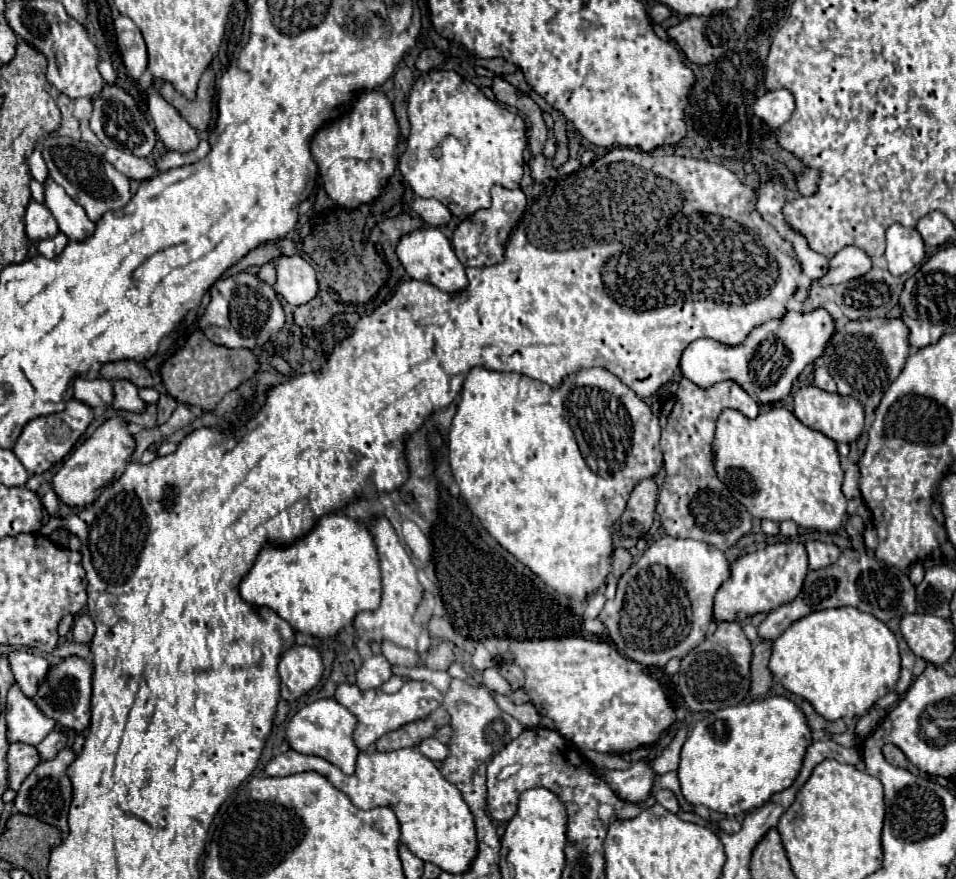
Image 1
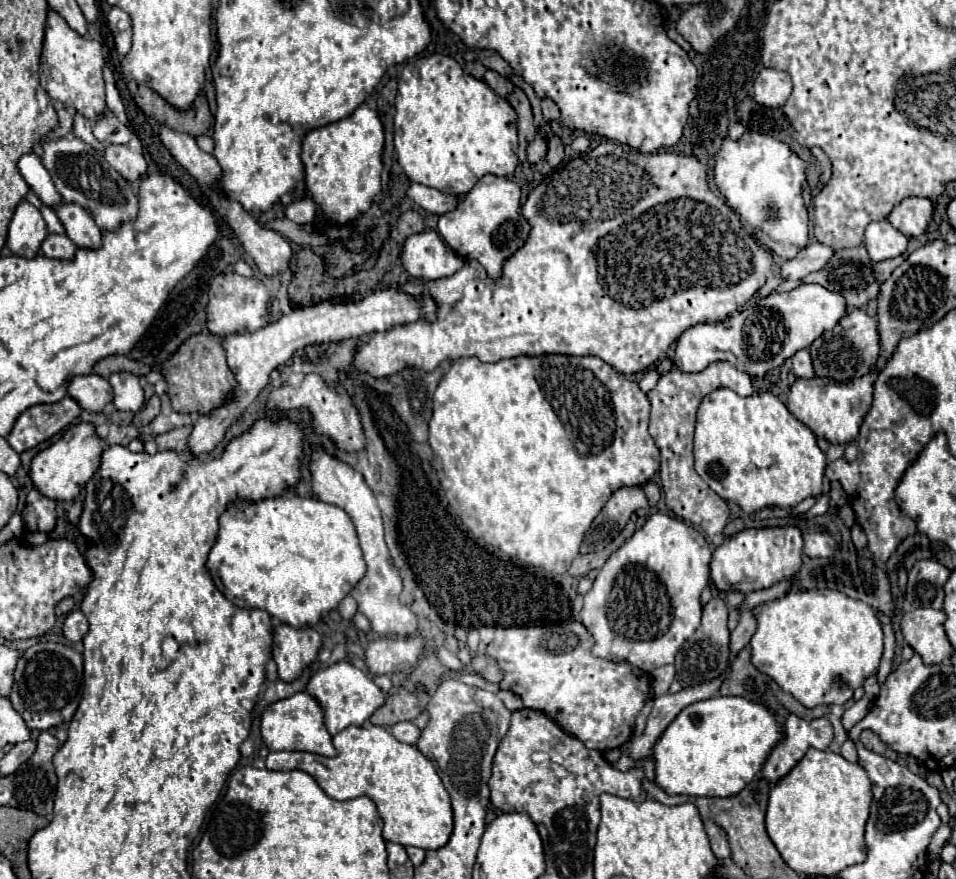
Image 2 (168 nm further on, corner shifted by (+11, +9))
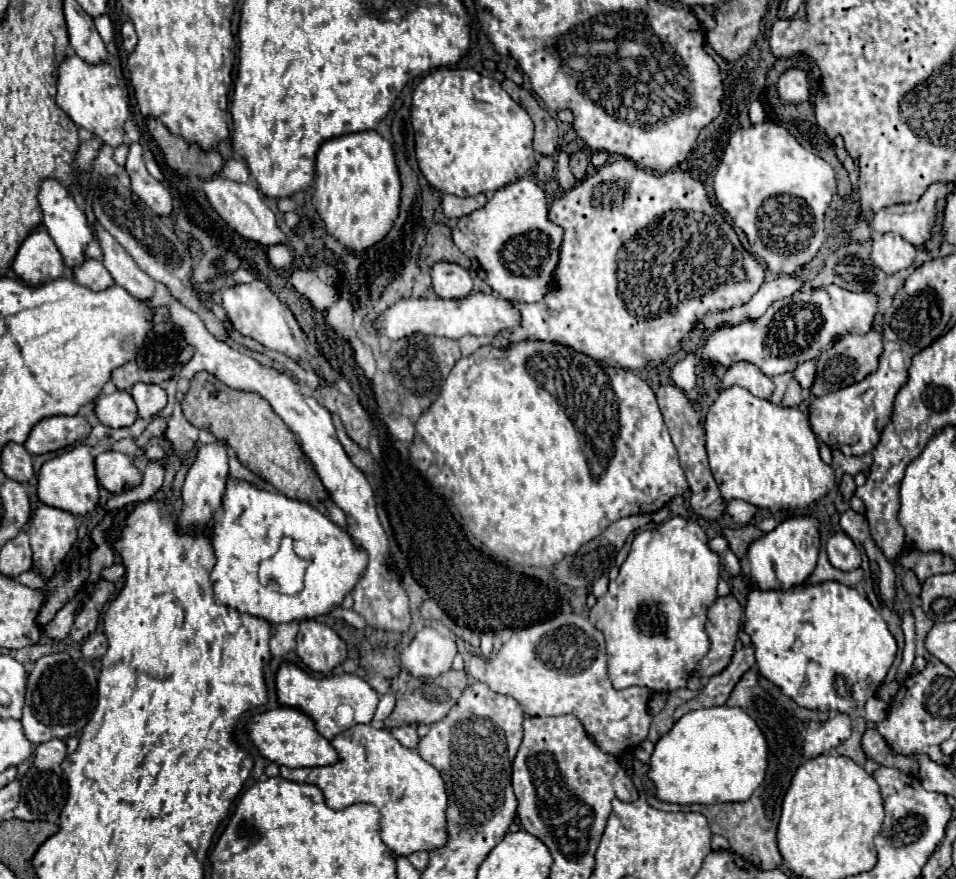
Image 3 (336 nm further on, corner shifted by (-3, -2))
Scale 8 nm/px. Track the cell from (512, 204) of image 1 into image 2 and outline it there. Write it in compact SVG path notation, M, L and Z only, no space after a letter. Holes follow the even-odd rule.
M484 175L454 211L438 219L438 233L464 259L480 261L490 277L502 271L502 259L522 247L530 225L520 217L520 187L498 175Z

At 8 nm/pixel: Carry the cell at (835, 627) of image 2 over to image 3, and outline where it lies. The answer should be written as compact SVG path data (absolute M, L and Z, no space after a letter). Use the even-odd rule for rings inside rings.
M834 580L802 584L788 590L760 590L750 586L742 628L752 640L760 674L776 688L780 688L782 694L790 696L798 706L820 712L840 710L854 714L856 710L864 708L866 700L876 696L898 650L886 622L868 602L868 598L858 594L854 588Z

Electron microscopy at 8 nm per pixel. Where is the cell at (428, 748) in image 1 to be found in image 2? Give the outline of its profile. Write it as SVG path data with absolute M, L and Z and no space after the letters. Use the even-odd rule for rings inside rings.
M408 721L392 725L390 731L392 731L392 735L394 735L398 741L408 743L408 745L416 745L418 739L420 739L420 733L422 733L414 723L408 723Z

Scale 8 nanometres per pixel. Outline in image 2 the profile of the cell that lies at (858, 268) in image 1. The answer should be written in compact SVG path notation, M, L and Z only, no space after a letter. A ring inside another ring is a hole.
M816 241L816 243L808 245L806 249L802 249L794 259L790 259L782 265L782 277L804 279L810 273L824 269L832 257L834 257L834 249Z

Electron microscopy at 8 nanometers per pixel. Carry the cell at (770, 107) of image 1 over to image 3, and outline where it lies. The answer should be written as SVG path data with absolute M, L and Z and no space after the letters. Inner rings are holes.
M788 68L778 78L778 94L786 102L804 102L810 96L810 84L808 84L808 72L802 68Z

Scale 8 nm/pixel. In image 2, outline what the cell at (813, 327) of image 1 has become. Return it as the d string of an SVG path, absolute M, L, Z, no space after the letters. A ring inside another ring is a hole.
M800 285L788 293L772 293L732 315L726 323L702 323L686 329L676 341L674 363L680 371L696 373L704 371L712 361L728 361L738 371L762 379L796 351L812 345L812 341L834 327L844 313L846 303L842 295L834 295L822 285Z

